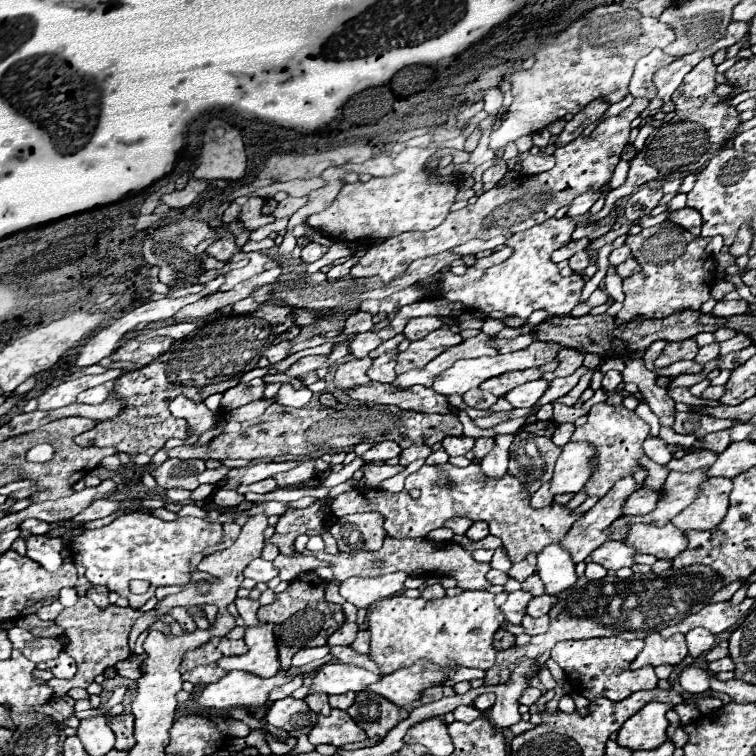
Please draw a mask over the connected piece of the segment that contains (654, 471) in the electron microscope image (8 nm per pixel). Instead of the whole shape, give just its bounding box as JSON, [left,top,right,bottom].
[641,454,670,490]

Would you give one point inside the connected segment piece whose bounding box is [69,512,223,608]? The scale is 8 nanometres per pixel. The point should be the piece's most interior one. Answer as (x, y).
(135, 546)

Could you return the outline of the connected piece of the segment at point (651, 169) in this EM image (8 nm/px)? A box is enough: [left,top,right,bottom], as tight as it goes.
[589,56,741,224]

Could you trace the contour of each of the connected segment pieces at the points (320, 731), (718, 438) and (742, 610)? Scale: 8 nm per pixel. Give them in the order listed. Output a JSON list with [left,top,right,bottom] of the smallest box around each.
[[309,710,365,746],[701,428,731,452],[661,598,753,636]]

